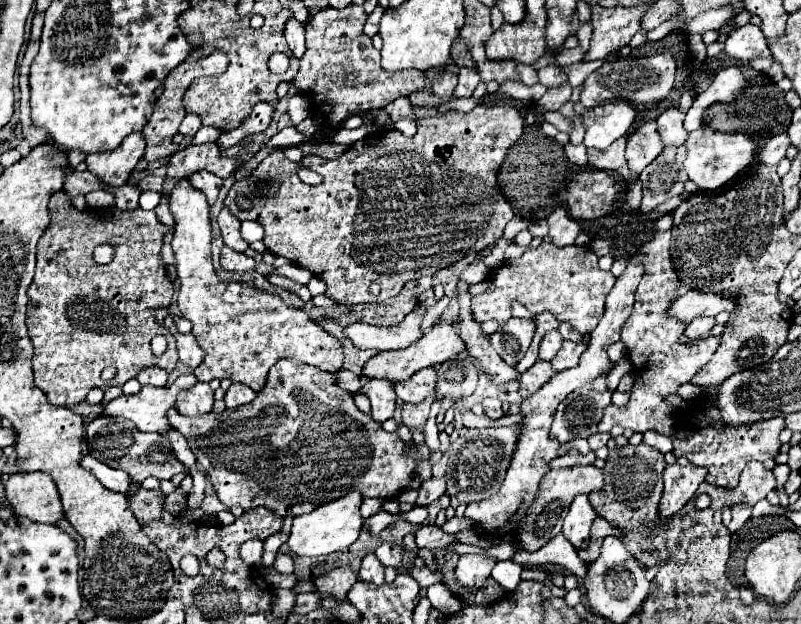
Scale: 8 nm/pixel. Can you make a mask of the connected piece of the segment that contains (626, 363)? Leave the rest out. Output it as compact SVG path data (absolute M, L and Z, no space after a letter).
M624 356L624 358L622 358L622 360L618 360L618 362L614 364L614 368L610 370L610 376L608 376L610 390L616 390L616 386L618 386L618 382L620 382L620 378L622 378L624 374L628 374L628 372L632 372L632 362L628 360L628 356Z

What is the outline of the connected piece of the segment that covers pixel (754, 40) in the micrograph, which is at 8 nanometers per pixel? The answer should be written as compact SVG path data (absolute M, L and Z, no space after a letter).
M754 24L740 26L728 34L724 40L726 54L738 62L750 62L758 56L770 56L770 48L760 28Z

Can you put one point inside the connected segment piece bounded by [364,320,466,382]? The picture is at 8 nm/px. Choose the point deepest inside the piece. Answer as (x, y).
(441, 343)

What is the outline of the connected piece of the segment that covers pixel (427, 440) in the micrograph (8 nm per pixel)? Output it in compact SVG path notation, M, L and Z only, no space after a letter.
M438 402L432 404L428 422L424 426L424 444L428 446L430 452L436 452L440 448L440 440L438 440L438 424L436 424L436 416L438 416Z

